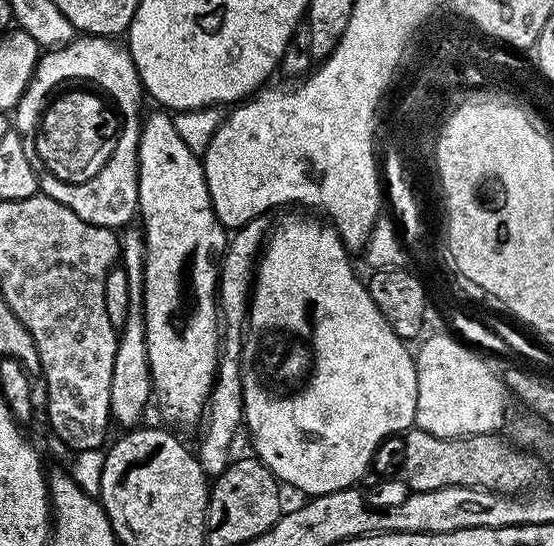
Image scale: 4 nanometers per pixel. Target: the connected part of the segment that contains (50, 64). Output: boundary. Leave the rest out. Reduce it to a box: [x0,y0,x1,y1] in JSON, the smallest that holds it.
[38,35,144,148]

